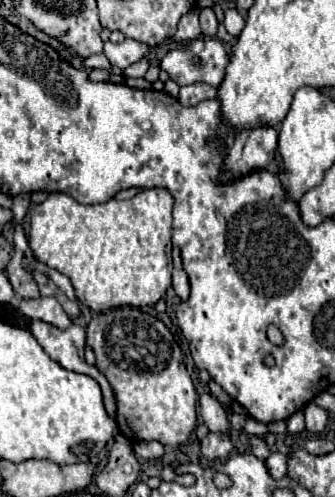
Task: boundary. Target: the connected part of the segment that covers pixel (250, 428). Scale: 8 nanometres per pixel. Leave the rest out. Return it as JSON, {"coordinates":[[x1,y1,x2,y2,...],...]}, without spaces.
{"coordinates":[[249,416,246,419,246,432,249,435,253,436,263,436,268,432,268,428,266,424,263,424,261,422,258,422,257,420,254,420,253,418,250,418]]}

